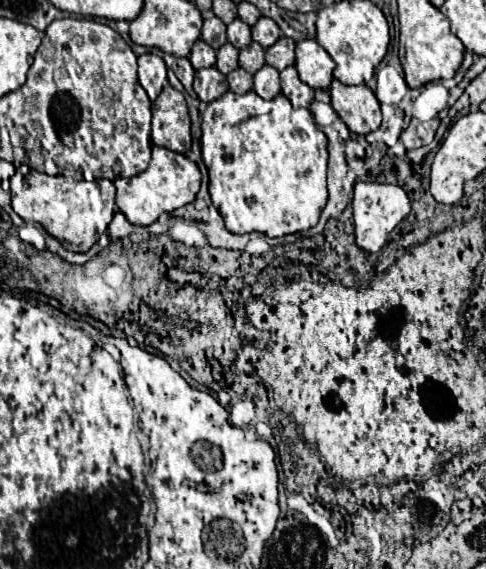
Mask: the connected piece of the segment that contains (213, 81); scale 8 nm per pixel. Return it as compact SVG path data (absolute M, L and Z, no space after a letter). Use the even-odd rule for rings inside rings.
M211 66L211 68L197 70L193 90L197 92L199 100L213 102L213 100L217 100L219 96L223 96L229 90L229 84L227 84L225 74L221 74L215 66Z

